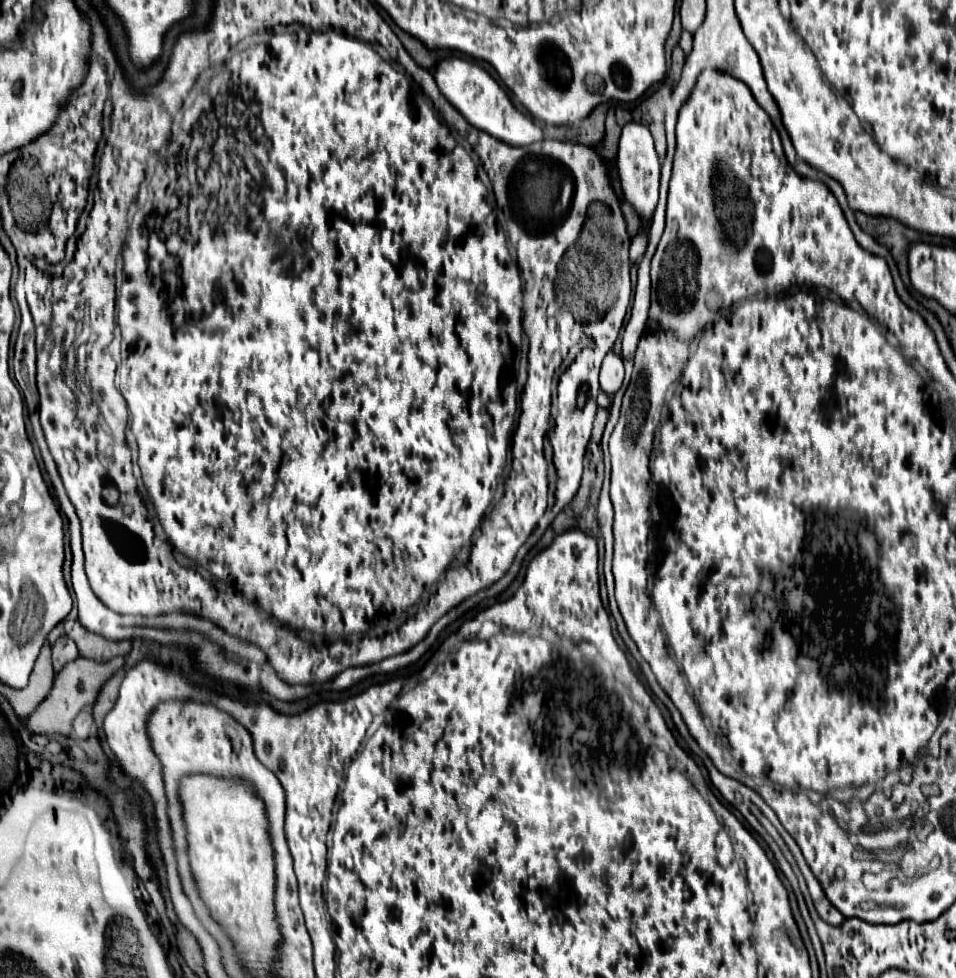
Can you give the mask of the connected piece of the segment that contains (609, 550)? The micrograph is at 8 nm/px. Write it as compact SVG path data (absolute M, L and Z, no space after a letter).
M607 487L599 499L599 527L605 539L605 559L609 561L609 557L613 555L613 505Z

